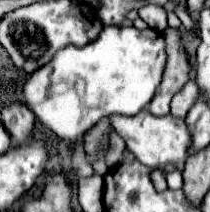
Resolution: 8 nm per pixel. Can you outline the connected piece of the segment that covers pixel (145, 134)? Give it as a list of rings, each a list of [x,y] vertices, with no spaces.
[[[143,109],[141,113],[133,115],[133,117],[109,115],[109,119],[111,119],[113,131],[117,131],[123,137],[127,149],[133,151],[135,159],[139,159],[143,165],[147,165],[151,169],[167,165],[167,163],[175,163],[179,169],[185,165],[185,161],[187,161],[187,145],[191,141],[185,119],[177,119],[173,115],[155,117],[147,109]]]

